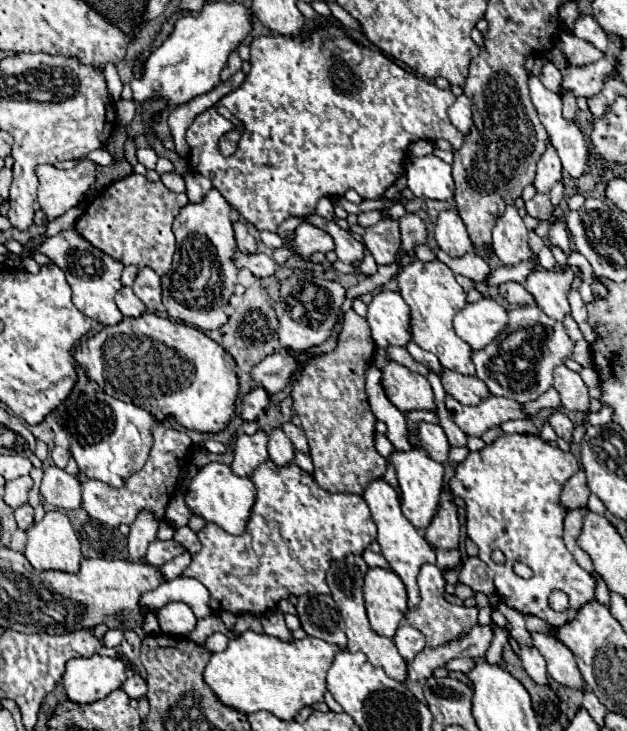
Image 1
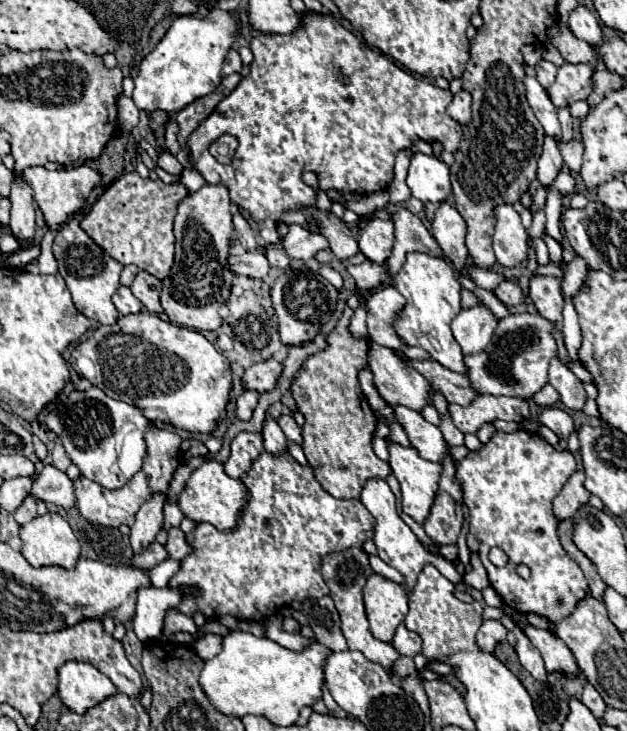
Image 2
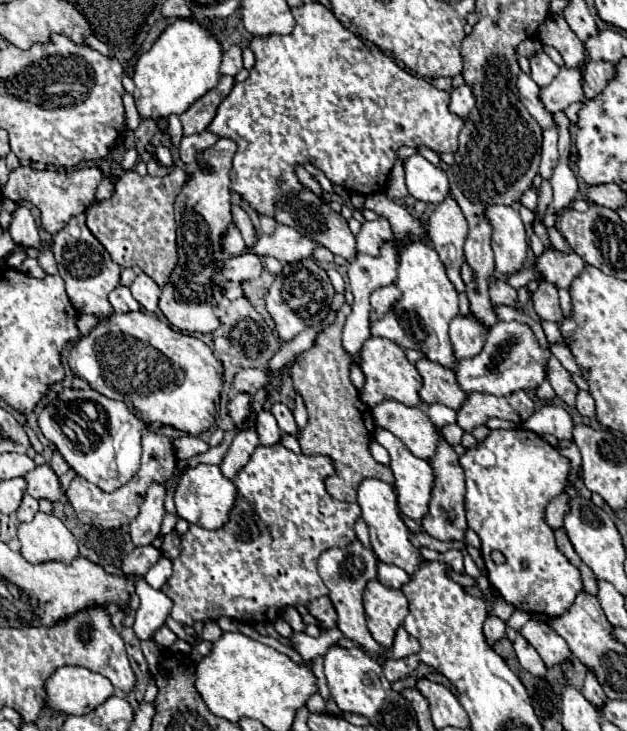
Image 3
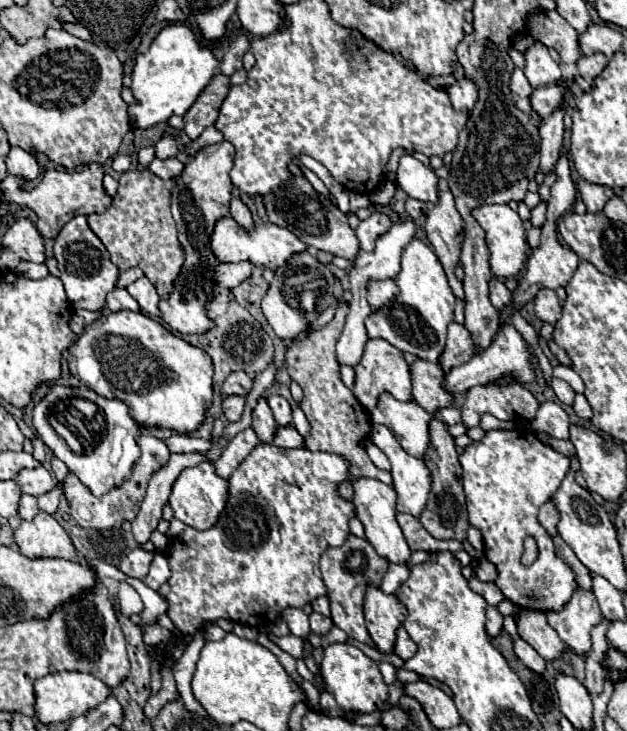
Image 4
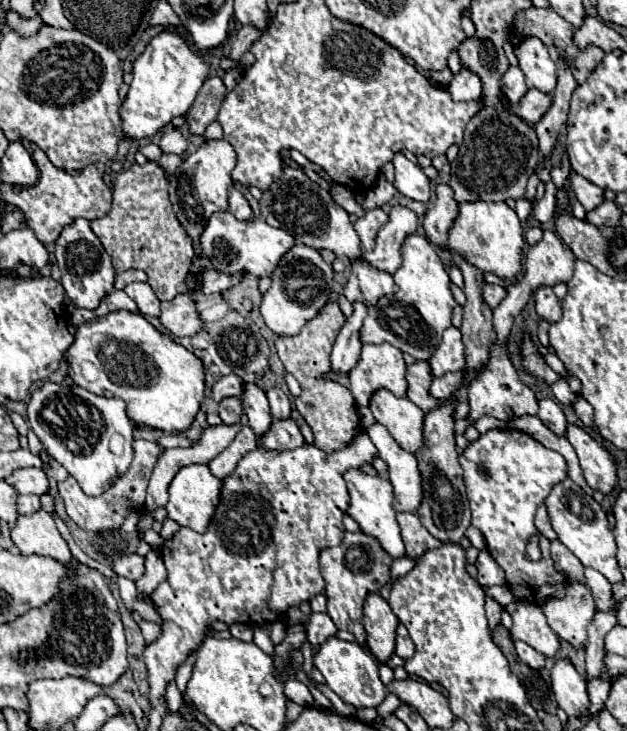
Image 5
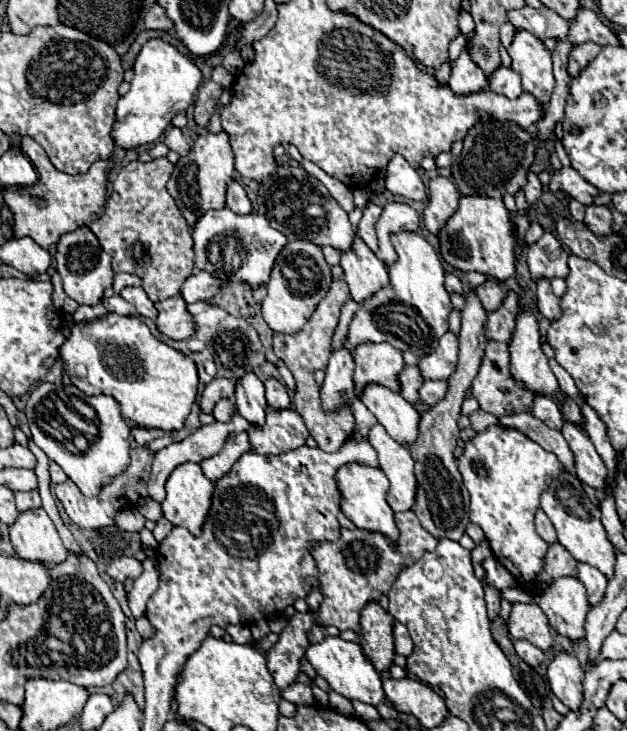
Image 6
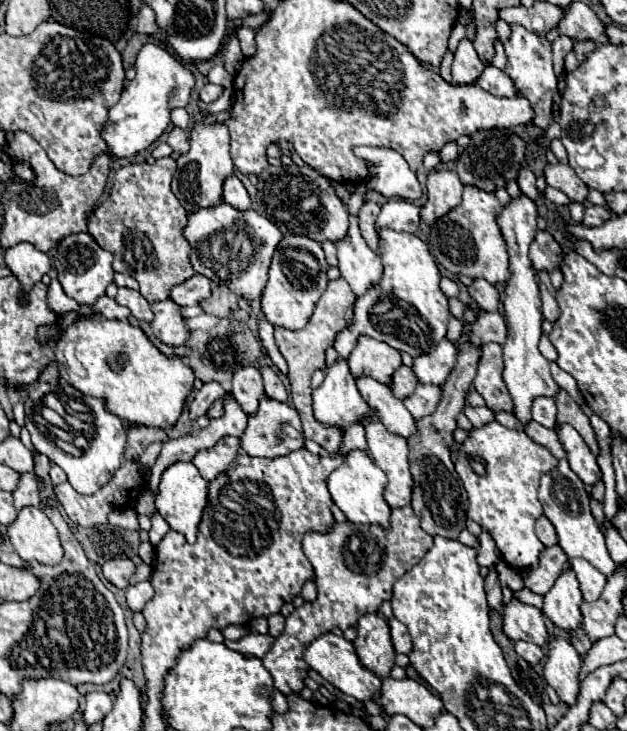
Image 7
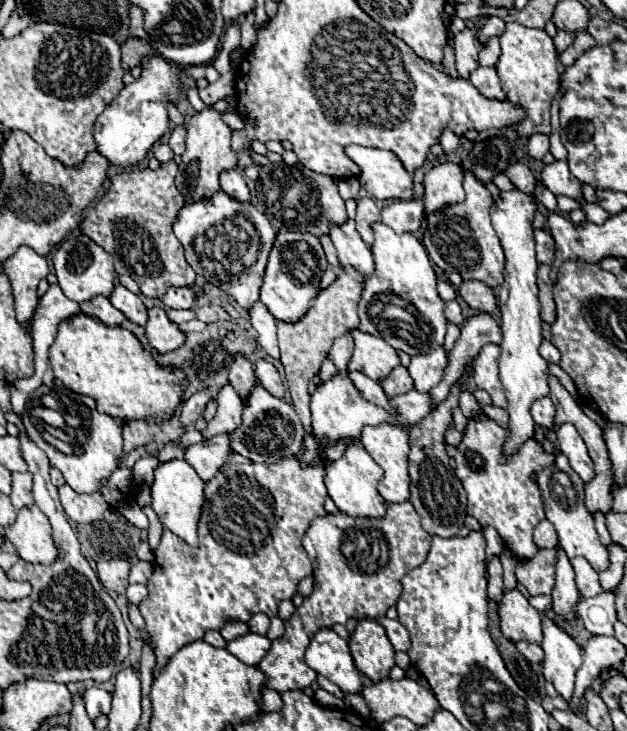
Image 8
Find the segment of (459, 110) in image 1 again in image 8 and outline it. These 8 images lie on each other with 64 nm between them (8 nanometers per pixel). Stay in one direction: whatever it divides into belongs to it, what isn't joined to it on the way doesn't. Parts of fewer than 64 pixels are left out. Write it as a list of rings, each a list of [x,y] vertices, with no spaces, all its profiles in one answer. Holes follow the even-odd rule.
[[[464,30],[454,38],[456,52],[456,70],[460,78],[470,78],[470,74],[478,68],[478,44],[472,30]]]

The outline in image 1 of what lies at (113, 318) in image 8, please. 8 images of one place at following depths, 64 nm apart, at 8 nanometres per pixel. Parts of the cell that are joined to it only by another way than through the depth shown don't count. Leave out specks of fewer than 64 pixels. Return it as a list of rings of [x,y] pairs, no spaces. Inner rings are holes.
[[[124,286],[124,288],[116,294],[116,304],[118,304],[120,312],[122,312],[124,316],[128,316],[128,318],[138,318],[138,316],[142,316],[142,314],[146,312],[144,302],[142,302],[142,300],[132,292],[132,288],[128,288],[128,286]]]

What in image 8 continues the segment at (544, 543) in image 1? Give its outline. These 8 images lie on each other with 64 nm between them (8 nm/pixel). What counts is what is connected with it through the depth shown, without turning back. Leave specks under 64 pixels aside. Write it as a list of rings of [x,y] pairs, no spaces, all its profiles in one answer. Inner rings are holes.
[[[470,420],[454,456],[456,476],[468,494],[468,514],[474,516],[482,526],[496,528],[512,556],[518,560],[530,560],[540,550],[532,540],[532,530],[544,518],[544,504],[538,482],[532,478],[532,474],[538,474],[542,468],[554,464],[554,454],[544,452],[542,444],[530,438],[520,446],[518,452],[506,456],[502,450],[506,440],[508,430],[500,428],[494,420]]]

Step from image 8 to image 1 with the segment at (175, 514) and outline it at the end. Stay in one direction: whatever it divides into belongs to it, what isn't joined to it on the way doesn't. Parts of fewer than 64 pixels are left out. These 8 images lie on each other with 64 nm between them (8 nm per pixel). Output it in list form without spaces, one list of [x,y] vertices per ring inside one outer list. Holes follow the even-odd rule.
[[[212,462],[206,464],[190,482],[188,494],[186,494],[186,504],[192,508],[194,514],[206,518],[208,522],[218,524],[230,534],[244,534],[246,524],[250,520],[250,512],[256,500],[256,488],[250,478],[236,476],[230,466]]]

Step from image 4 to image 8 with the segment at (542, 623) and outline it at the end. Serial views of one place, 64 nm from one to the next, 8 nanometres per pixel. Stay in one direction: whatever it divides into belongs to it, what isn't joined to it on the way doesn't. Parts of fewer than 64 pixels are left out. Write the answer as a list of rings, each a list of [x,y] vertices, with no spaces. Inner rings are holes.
[[[514,588],[504,594],[498,604],[502,634],[512,640],[526,640],[540,644],[542,642],[542,618],[536,608],[528,604],[528,600]]]

